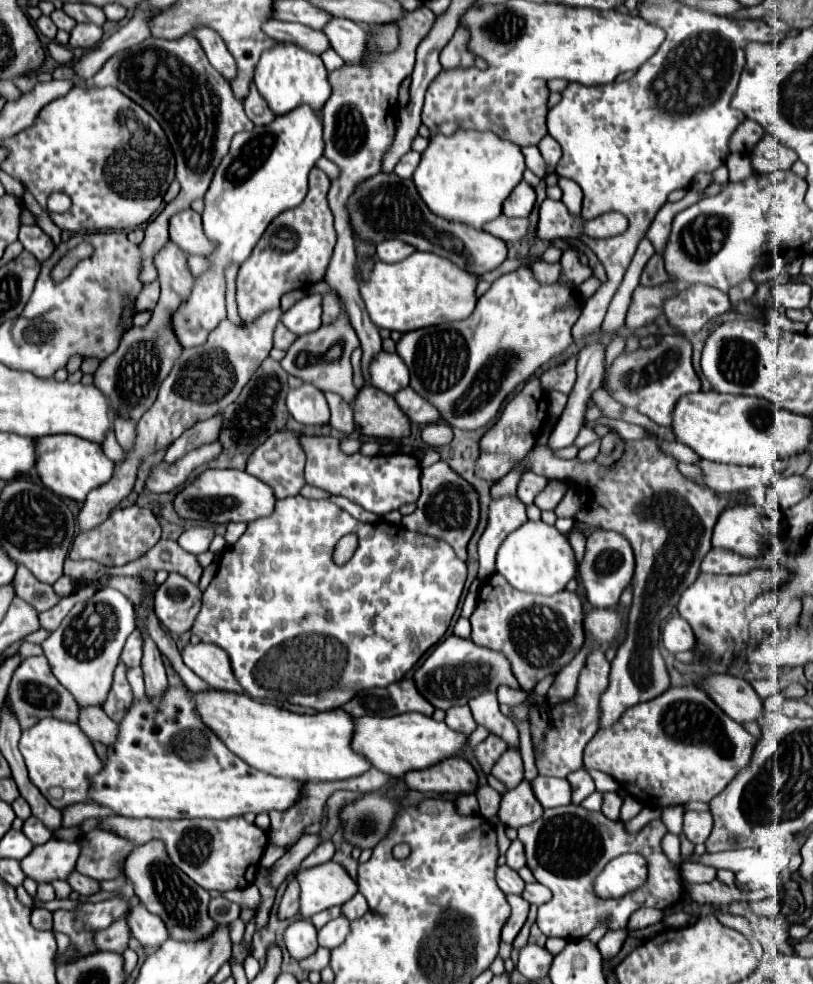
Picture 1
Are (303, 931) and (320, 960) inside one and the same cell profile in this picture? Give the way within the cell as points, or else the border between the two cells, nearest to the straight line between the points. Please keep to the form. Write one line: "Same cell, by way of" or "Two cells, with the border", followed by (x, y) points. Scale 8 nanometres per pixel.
Two cells, with the border (299, 961), (303, 960), (304, 958), (307, 958), (308, 956), (311, 956), (312, 954), (315, 954), (316, 950), (318, 950), (319, 947)

